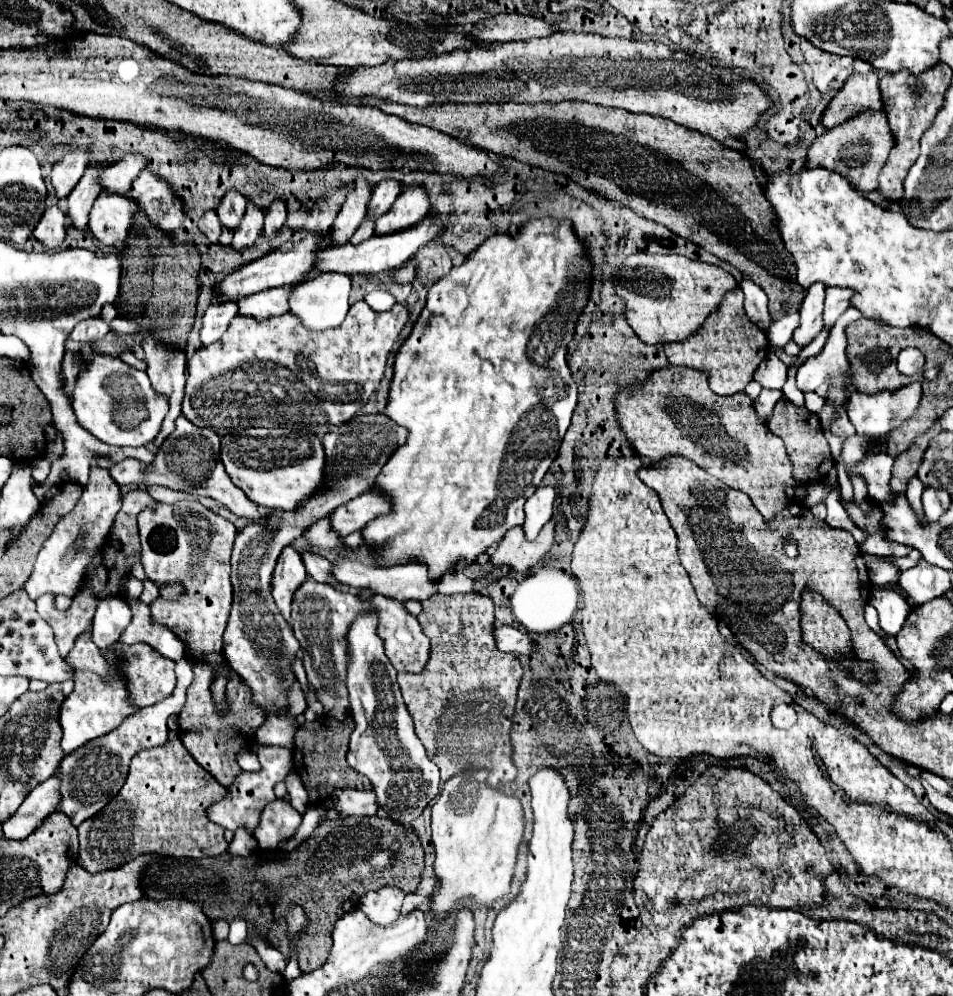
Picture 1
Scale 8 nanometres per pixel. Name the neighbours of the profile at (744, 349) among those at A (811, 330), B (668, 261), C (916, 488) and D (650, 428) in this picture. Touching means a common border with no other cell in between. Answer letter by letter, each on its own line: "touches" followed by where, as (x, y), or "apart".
A: apart
B: touches (705, 318)
C: apart
D: touches (708, 379)

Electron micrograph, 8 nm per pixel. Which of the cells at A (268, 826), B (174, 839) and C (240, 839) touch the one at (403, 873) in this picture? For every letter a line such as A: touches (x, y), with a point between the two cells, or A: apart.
A: touches (268, 850)
B: touches (193, 857)
C: touches (239, 855)

